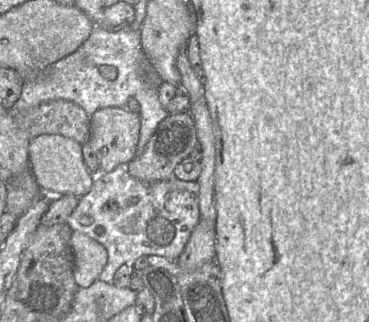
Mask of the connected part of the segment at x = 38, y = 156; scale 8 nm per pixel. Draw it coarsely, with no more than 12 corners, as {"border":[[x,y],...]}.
{"border":[[59,134],[30,140],[44,193],[81,197],[94,180],[82,144]]}

